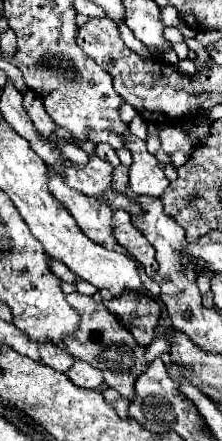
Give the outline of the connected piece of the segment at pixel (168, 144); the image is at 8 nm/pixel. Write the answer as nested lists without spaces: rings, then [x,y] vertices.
[[[165,126],[160,132],[161,148],[167,154],[176,152],[180,149],[190,156],[193,152],[194,144],[183,132],[180,126]]]

